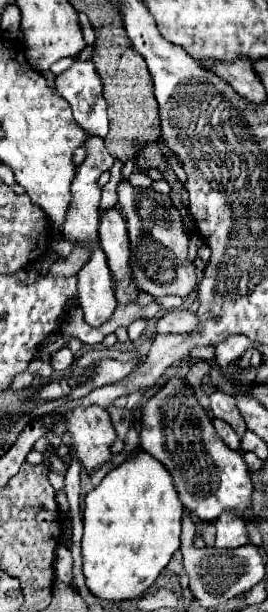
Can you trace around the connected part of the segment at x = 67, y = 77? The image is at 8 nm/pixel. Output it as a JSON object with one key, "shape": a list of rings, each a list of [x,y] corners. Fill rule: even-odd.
{"shape":[[[75,59],[73,65],[57,75],[57,93],[73,109],[77,125],[87,135],[107,135],[107,103],[103,99],[103,83],[91,61]]]}

